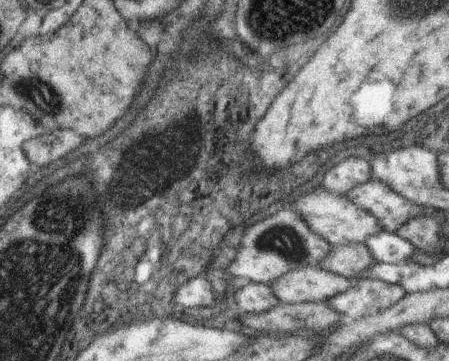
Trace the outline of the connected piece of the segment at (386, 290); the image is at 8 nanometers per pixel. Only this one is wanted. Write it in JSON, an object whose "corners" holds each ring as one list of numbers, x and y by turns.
{"corners":[[368,278,359,280,348,291,338,294,326,304,332,306,343,318,357,320,388,309,405,294,399,285]]}

